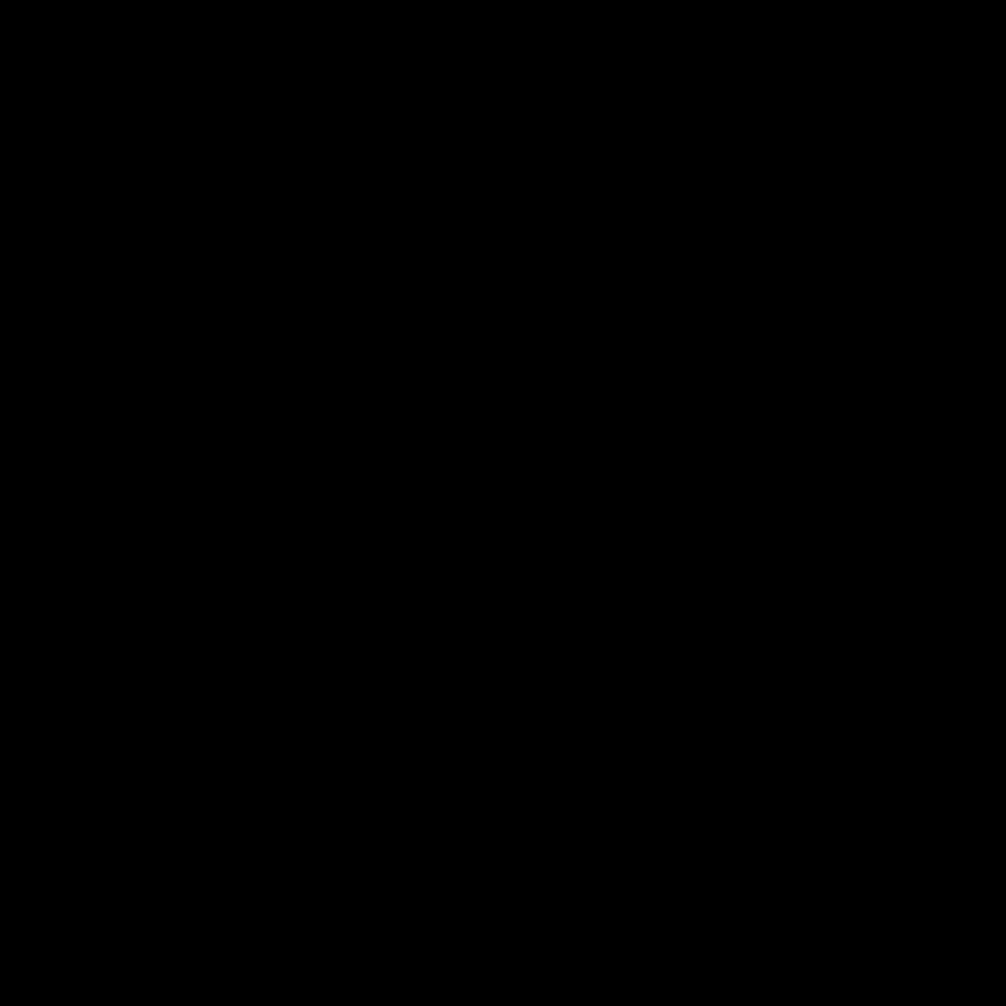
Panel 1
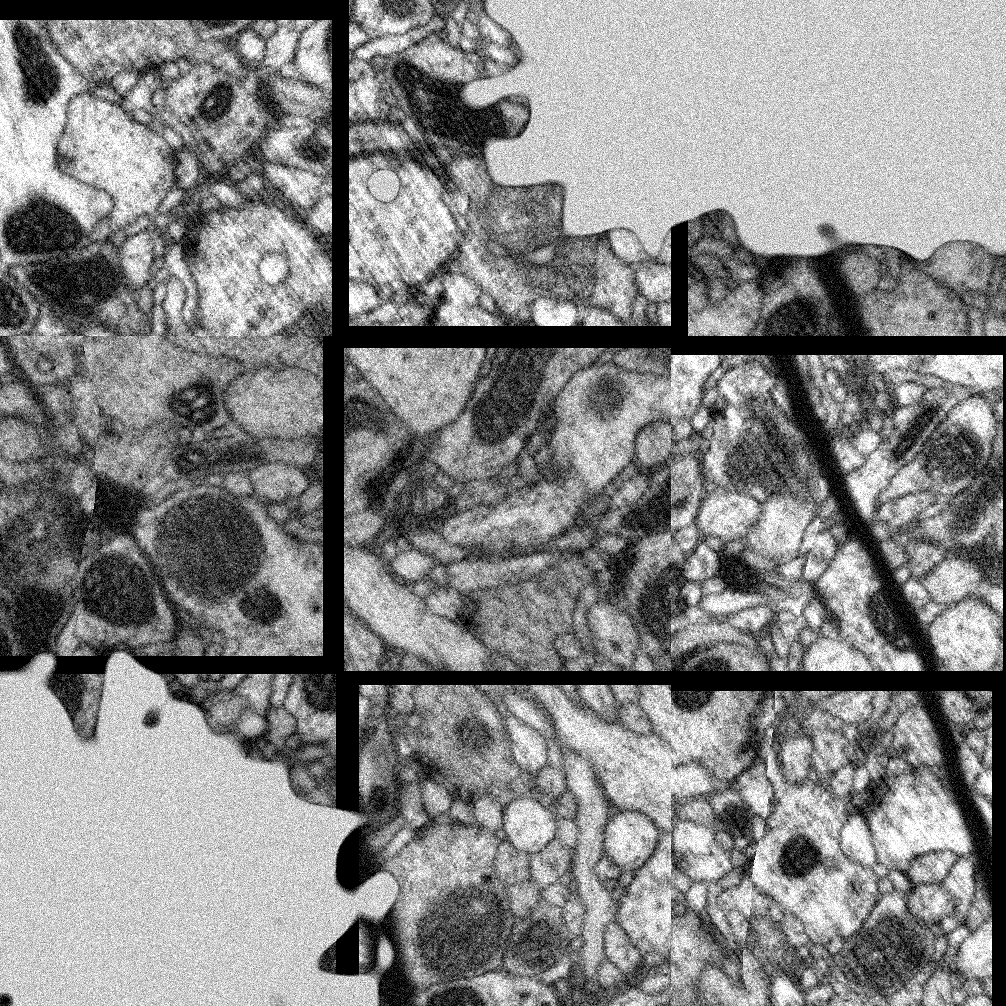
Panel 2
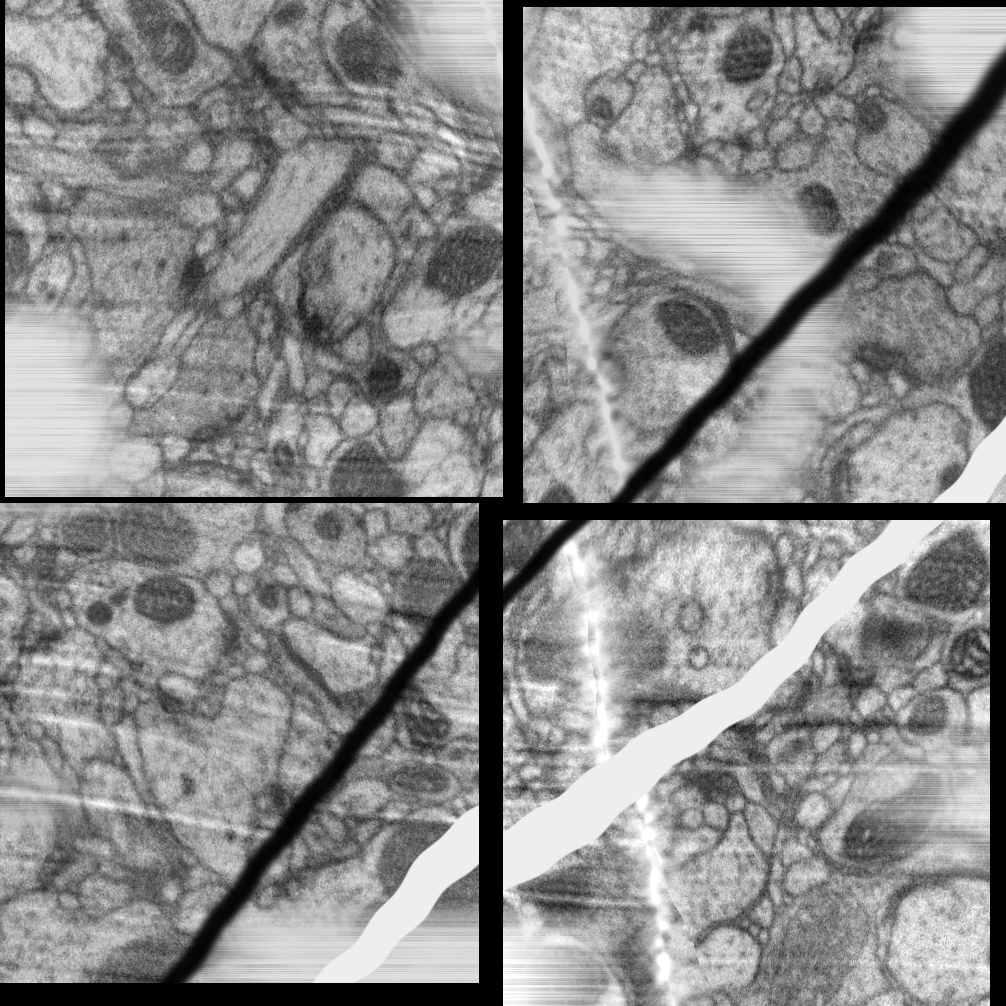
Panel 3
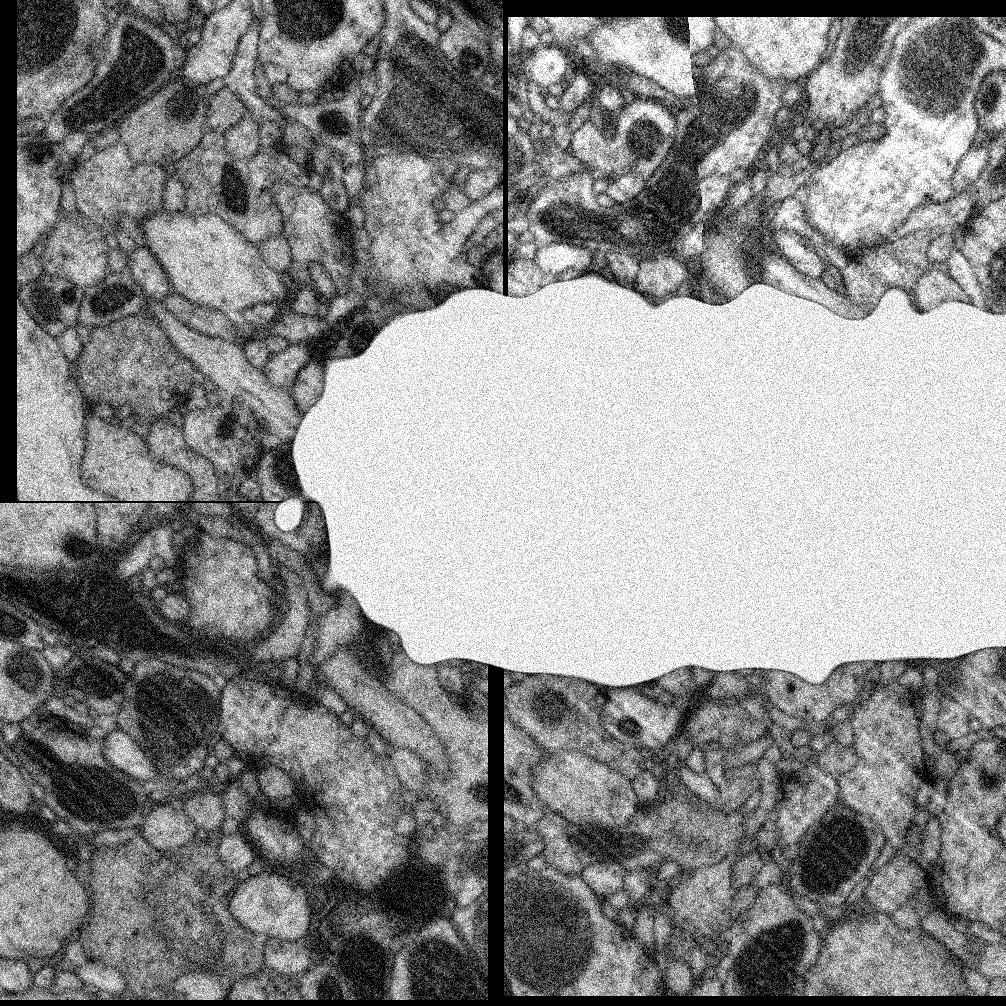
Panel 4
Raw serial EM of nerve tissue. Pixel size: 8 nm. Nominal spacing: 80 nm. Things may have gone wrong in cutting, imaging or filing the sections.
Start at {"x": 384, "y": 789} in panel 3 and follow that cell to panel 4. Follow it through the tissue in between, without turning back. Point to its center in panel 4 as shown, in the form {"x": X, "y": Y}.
{"x": 605, "y": 879}

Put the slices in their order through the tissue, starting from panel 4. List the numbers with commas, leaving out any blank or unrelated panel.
4, 2, 3

